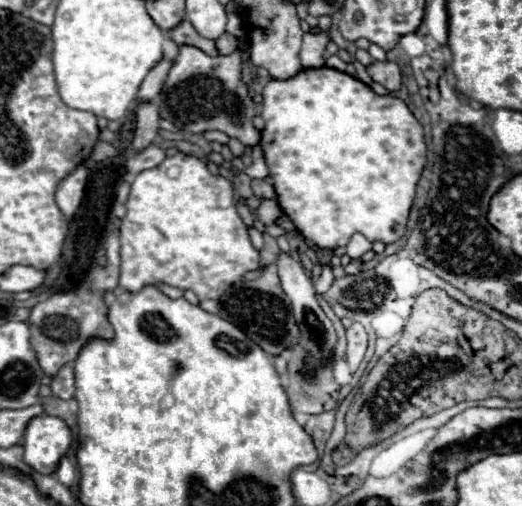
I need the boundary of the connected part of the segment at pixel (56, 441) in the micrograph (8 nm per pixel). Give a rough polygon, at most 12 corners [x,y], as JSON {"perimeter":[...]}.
{"perimeter":[[34,417],[24,461],[50,475],[72,445],[68,425]]}

